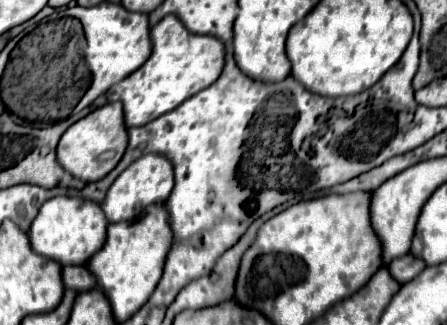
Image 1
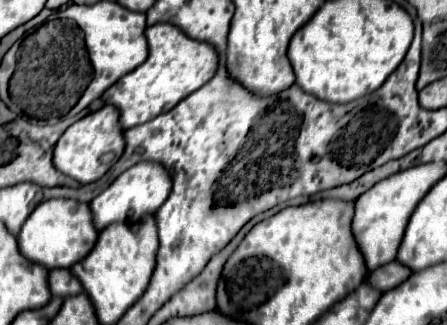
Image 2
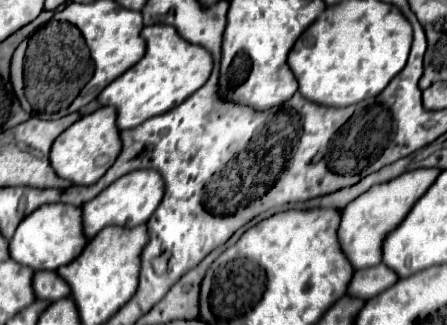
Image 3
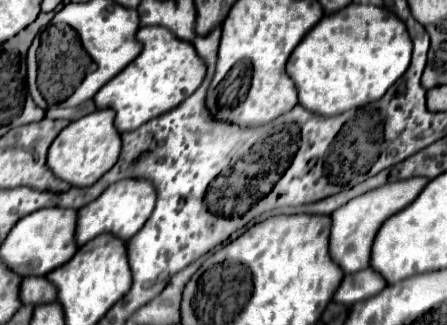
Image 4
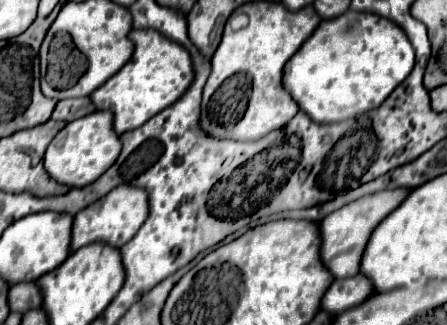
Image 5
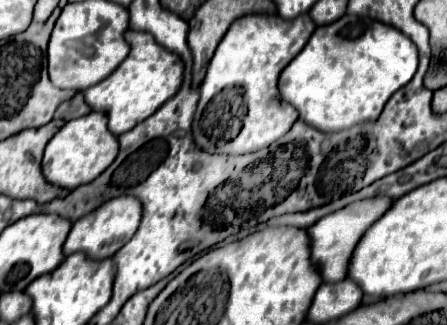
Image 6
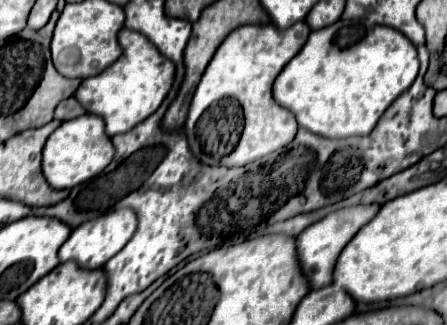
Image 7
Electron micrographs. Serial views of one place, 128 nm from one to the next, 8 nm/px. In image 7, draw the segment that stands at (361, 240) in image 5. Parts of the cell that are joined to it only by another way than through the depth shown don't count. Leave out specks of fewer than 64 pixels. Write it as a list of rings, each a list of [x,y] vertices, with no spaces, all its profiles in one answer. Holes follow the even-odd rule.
[[[366,204],[366,206],[350,206],[350,208],[336,210],[336,212],[328,214],[326,218],[322,218],[320,222],[308,226],[296,238],[296,242],[298,242],[298,258],[300,258],[304,276],[310,280],[312,288],[322,288],[322,286],[332,284],[332,272],[334,272],[334,264],[336,264],[340,252],[356,236],[356,232],[378,214],[380,208],[382,208],[382,204]]]

